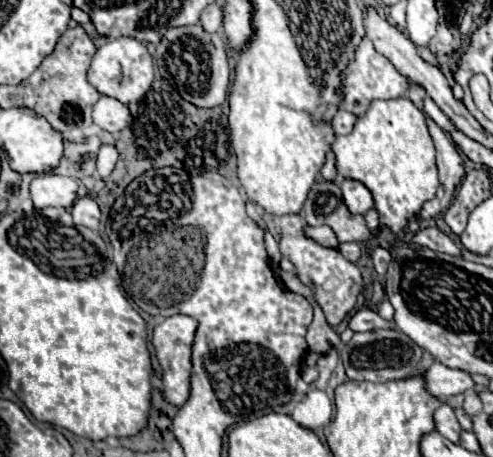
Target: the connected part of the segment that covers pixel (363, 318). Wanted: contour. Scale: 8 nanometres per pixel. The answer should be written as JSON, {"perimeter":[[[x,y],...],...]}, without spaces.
{"perimeter":[[[362,307],[358,309],[350,321],[348,321],[348,327],[352,331],[374,331],[374,329],[390,329],[390,327],[396,327],[392,321],[386,321],[382,319],[378,313],[374,313],[372,309],[368,307]]]}

